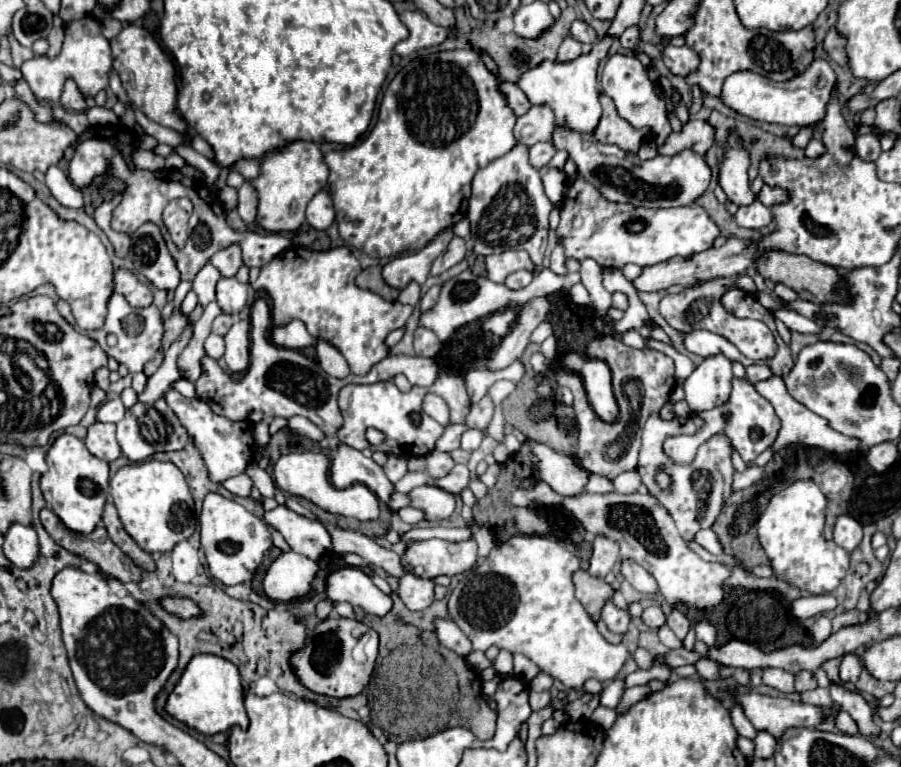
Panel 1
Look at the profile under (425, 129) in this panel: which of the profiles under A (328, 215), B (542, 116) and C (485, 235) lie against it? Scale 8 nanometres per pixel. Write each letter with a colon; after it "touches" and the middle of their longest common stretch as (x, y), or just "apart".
A: touches (332, 203)
B: touches (512, 131)
C: touches (477, 171)

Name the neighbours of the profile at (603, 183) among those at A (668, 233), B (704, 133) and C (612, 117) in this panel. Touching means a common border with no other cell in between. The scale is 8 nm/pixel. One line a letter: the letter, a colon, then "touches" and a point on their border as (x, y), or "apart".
A: touches (628, 202)
B: touches (680, 151)
C: touches (613, 144)

